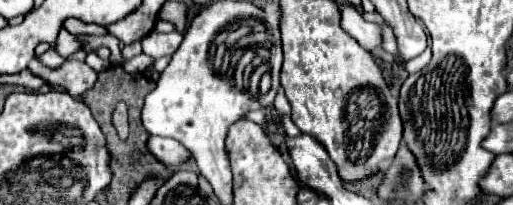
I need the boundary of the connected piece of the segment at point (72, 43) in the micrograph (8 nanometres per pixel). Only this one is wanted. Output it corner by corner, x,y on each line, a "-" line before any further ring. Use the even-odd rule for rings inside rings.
62,29
60,31
60,37
58,37
58,53
62,55
62,57
70,57
72,53
76,53
76,51
80,51
82,49
82,43
78,41
78,37
76,35
72,35
72,33
68,33
66,29

